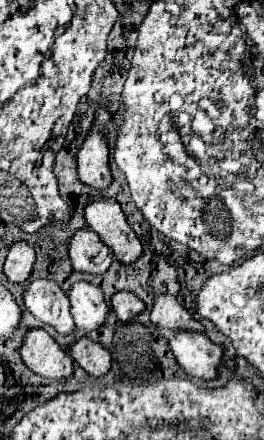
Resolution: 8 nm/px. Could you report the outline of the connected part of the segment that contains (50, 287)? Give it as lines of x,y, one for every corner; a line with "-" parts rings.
50,279
32,281
24,295
24,305
36,319
54,327
60,335
72,335
76,331
70,317
68,295
58,287
58,283

